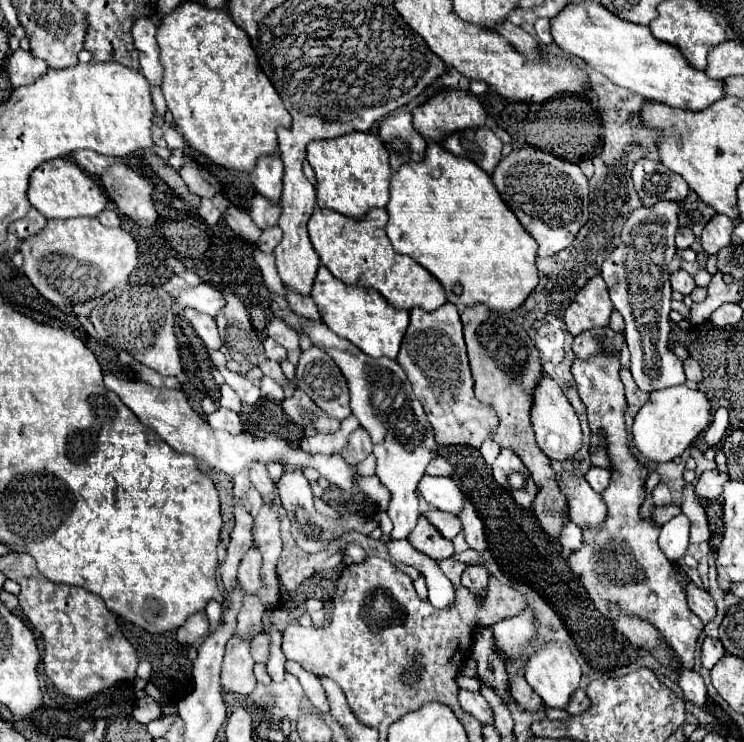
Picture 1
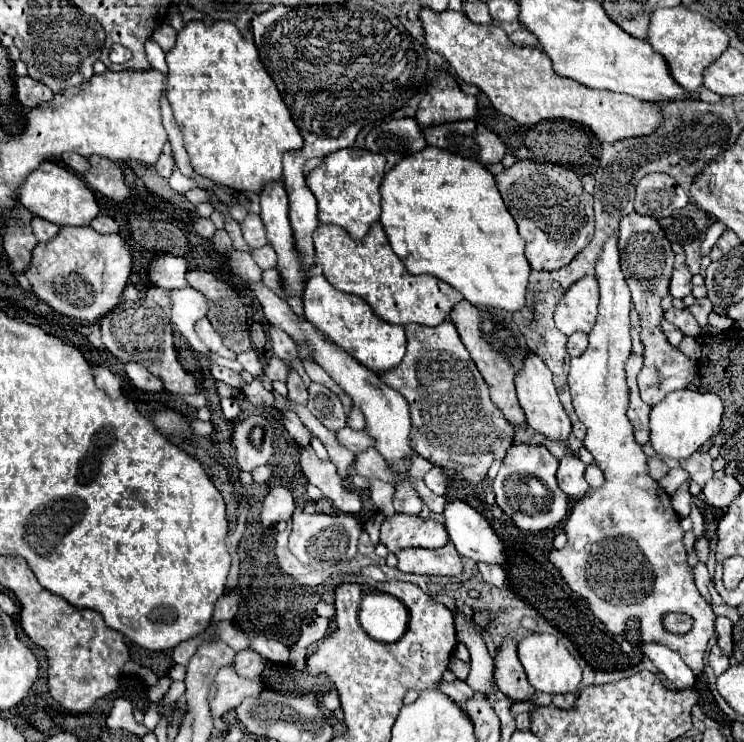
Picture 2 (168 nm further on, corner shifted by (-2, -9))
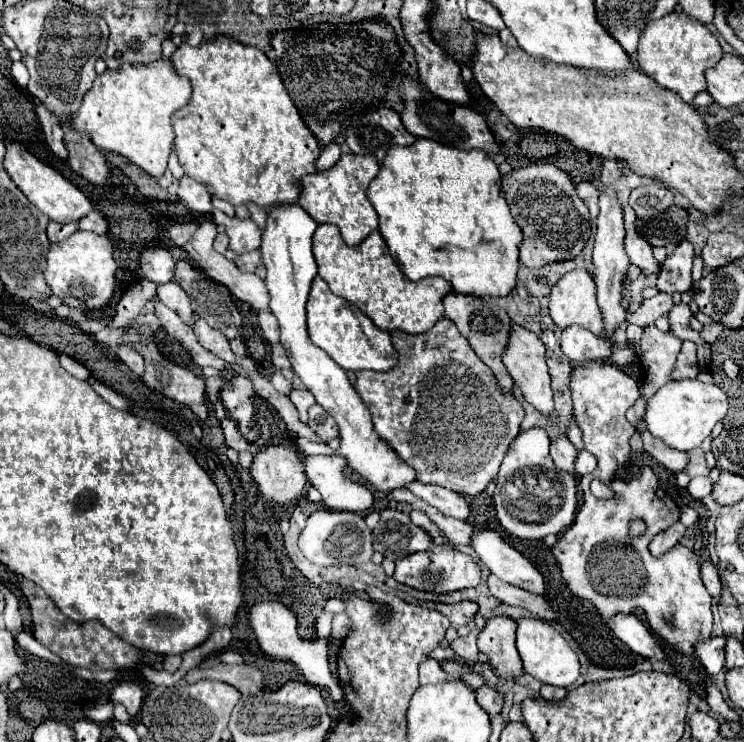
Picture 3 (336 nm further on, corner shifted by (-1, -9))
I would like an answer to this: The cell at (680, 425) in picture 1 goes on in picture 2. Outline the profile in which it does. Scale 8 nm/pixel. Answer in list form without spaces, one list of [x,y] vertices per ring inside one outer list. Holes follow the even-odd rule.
[[[675,390],[667,394],[659,404],[653,406],[649,414],[651,446],[661,458],[683,460],[699,450],[717,430],[723,414],[723,402],[715,394],[701,394],[693,390]]]

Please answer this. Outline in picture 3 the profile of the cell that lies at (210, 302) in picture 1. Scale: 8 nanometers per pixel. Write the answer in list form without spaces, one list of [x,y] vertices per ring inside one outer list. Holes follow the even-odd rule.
[[[174,280],[156,286],[156,294],[162,300],[162,304],[166,304],[170,310],[174,310],[182,318],[182,322],[190,322],[190,316],[192,316],[190,298]]]

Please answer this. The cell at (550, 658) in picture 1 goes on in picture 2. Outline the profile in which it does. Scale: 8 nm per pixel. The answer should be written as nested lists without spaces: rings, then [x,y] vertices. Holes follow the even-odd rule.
[[[531,634],[519,642],[519,660],[527,672],[529,684],[535,690],[541,690],[545,694],[567,694],[575,692],[581,682],[581,666],[577,660],[569,654],[569,650],[549,634]]]

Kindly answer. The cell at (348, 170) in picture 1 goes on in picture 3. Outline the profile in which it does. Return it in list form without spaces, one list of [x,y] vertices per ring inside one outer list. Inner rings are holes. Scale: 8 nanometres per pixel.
[[[342,154],[342,158],[324,172],[306,174],[302,182],[302,192],[298,204],[318,222],[318,224],[334,224],[340,228],[340,234],[346,244],[356,246],[368,234],[378,230],[378,214],[366,198],[366,188],[372,178],[378,174],[378,160],[356,154]]]

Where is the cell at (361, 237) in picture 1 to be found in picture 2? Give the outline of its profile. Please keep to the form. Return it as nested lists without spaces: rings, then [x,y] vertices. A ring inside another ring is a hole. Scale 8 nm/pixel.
[[[379,222],[371,226],[367,236],[353,240],[343,228],[333,224],[319,224],[313,234],[315,258],[321,264],[325,278],[341,292],[365,298],[379,318],[393,324],[417,322],[423,326],[437,326],[445,322],[463,298],[457,290],[447,286],[435,276],[409,274],[397,254],[391,250],[385,230]]]

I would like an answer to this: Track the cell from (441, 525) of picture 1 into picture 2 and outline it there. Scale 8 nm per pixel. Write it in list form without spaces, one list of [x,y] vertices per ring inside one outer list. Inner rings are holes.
[[[393,514],[381,524],[381,542],[389,552],[399,552],[401,548],[441,548],[449,542],[445,524],[435,520],[425,520],[421,516]]]

